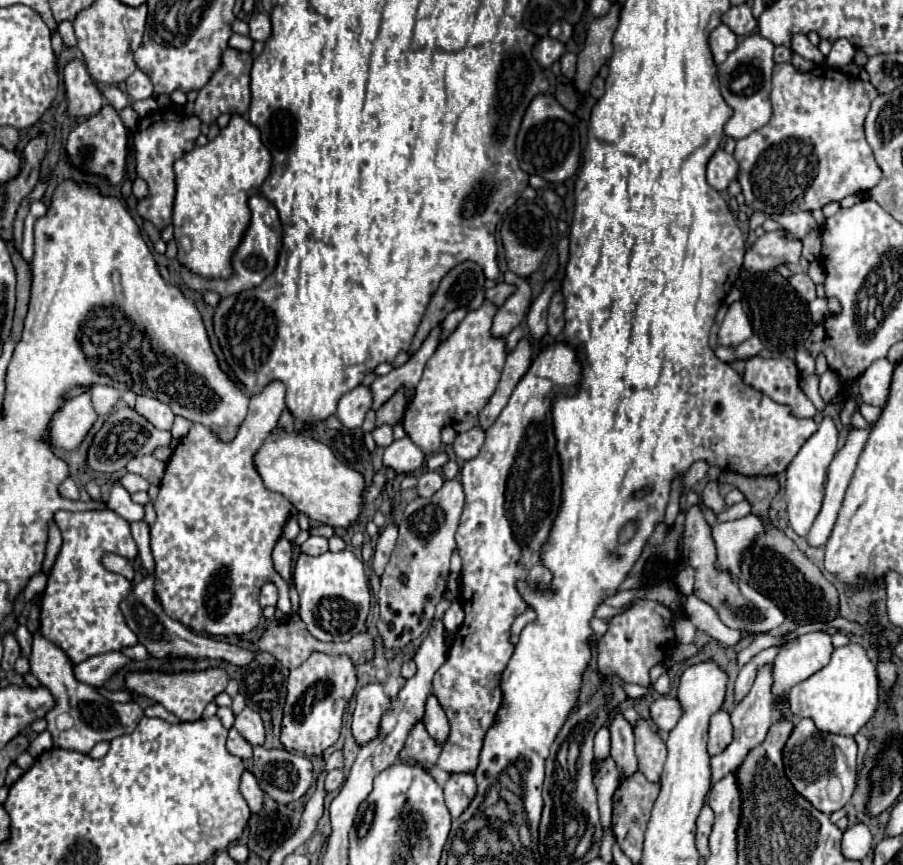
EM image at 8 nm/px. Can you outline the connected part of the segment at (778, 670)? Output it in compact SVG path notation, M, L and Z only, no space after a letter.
M815 631L787 641L773 661L771 693L787 693L793 685L805 681L829 663L833 653L831 637Z

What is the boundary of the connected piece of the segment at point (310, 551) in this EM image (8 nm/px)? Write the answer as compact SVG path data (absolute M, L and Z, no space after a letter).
M311 535L303 545L301 545L301 551L305 555L321 555L321 553L327 553L327 539L325 537L315 537Z

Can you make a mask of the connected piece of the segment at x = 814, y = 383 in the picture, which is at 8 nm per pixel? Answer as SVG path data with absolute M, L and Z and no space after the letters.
M807 375L801 379L801 389L803 393L813 401L813 405L817 407L817 411L821 413L825 409L825 401L819 395L819 377L817 375Z

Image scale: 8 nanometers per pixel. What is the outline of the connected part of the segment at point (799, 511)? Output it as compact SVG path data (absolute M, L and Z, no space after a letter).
M825 417L813 437L807 439L807 443L801 447L801 451L795 455L795 459L787 467L787 479L785 479L785 501L787 501L787 517L793 527L793 531L799 537L805 537L821 509L821 501L825 495L825 477L829 471L829 463L835 457L839 445L837 445L837 429L829 417Z

